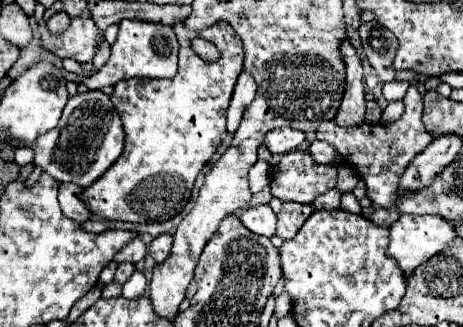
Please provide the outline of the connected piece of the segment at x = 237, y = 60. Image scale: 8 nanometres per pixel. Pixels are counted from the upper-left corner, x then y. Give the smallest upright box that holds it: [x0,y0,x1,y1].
[84,22,244,224]

